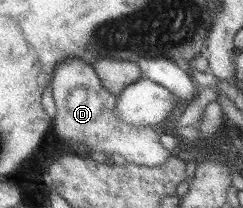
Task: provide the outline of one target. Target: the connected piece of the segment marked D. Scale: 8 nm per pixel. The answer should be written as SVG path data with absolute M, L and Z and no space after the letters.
M66 59L60 63L54 73L50 86L56 104L56 115L52 120L52 134L56 134L64 142L80 142L88 150L90 156L97 162L112 156L114 152L123 156L128 163L140 166L158 166L168 157L175 156L160 144L163 131L156 126L132 126L118 120L116 111L116 96L110 94L92 65L80 59Z

